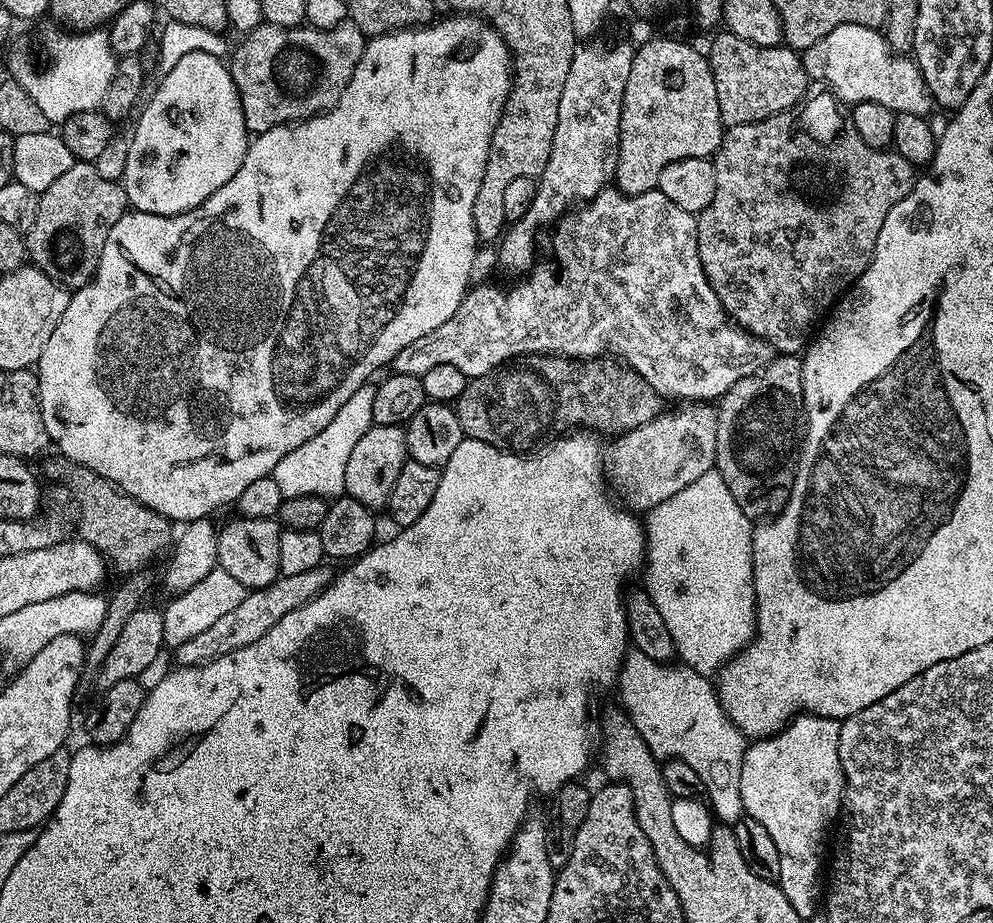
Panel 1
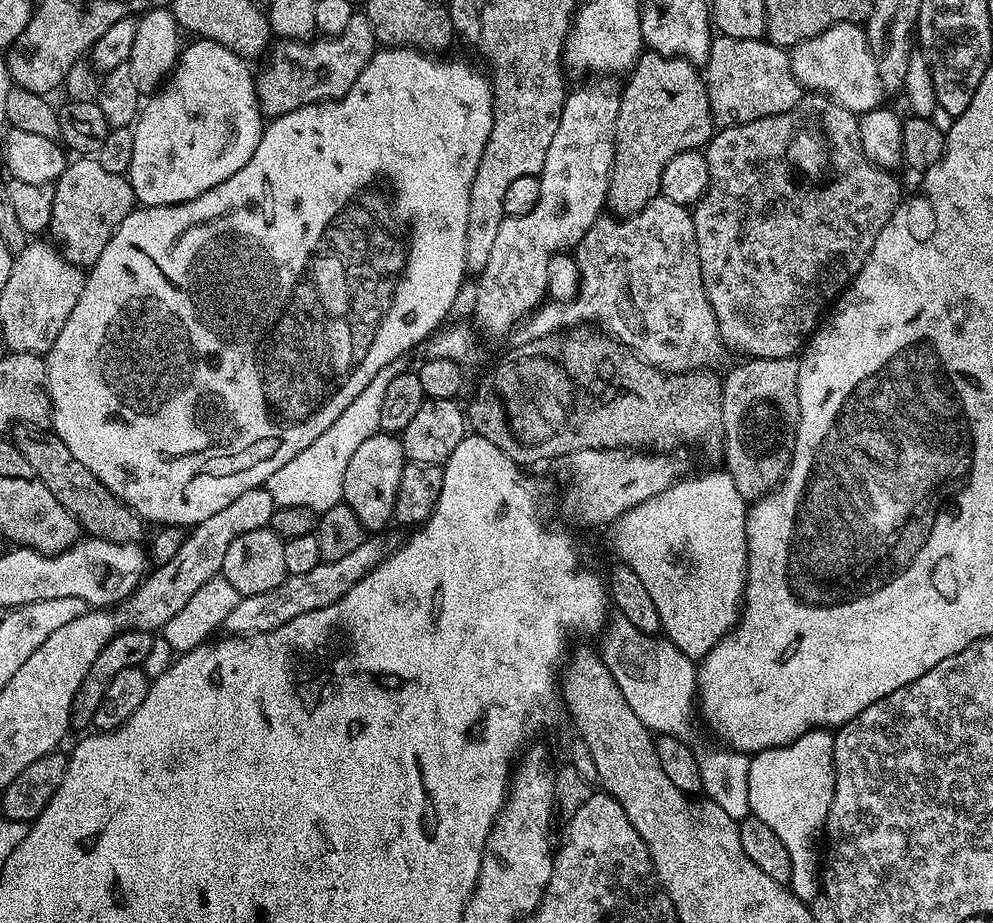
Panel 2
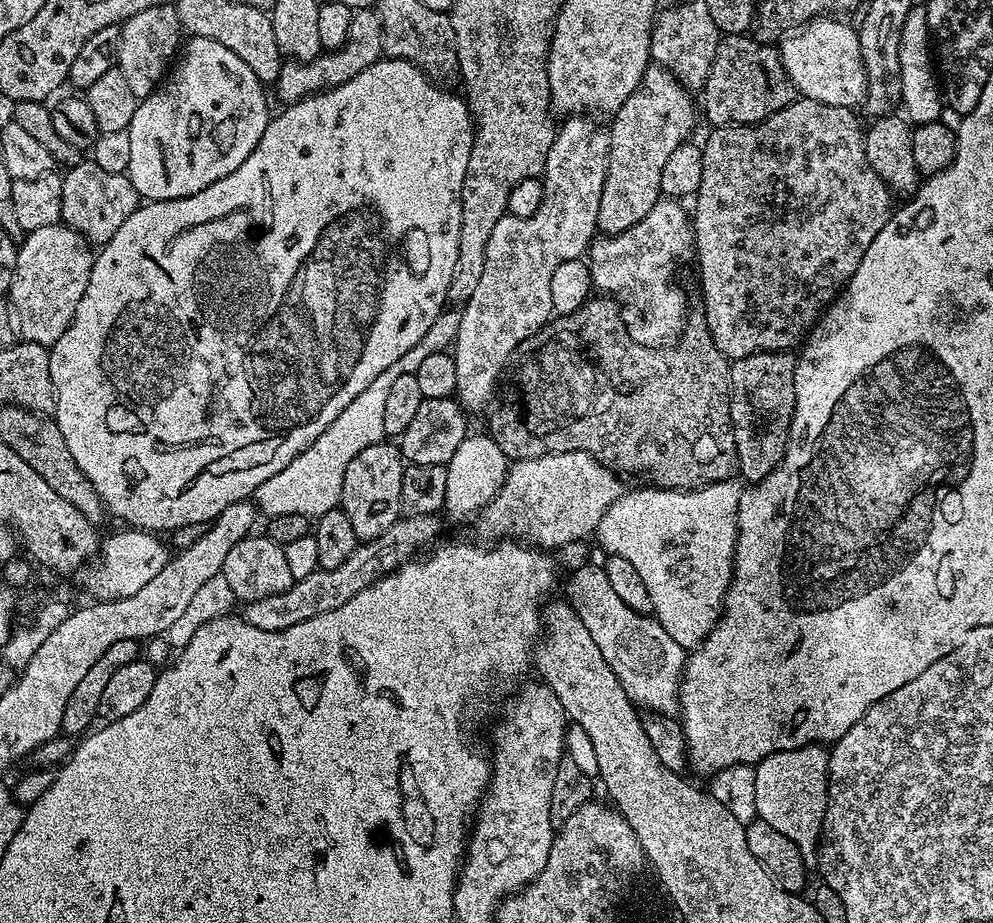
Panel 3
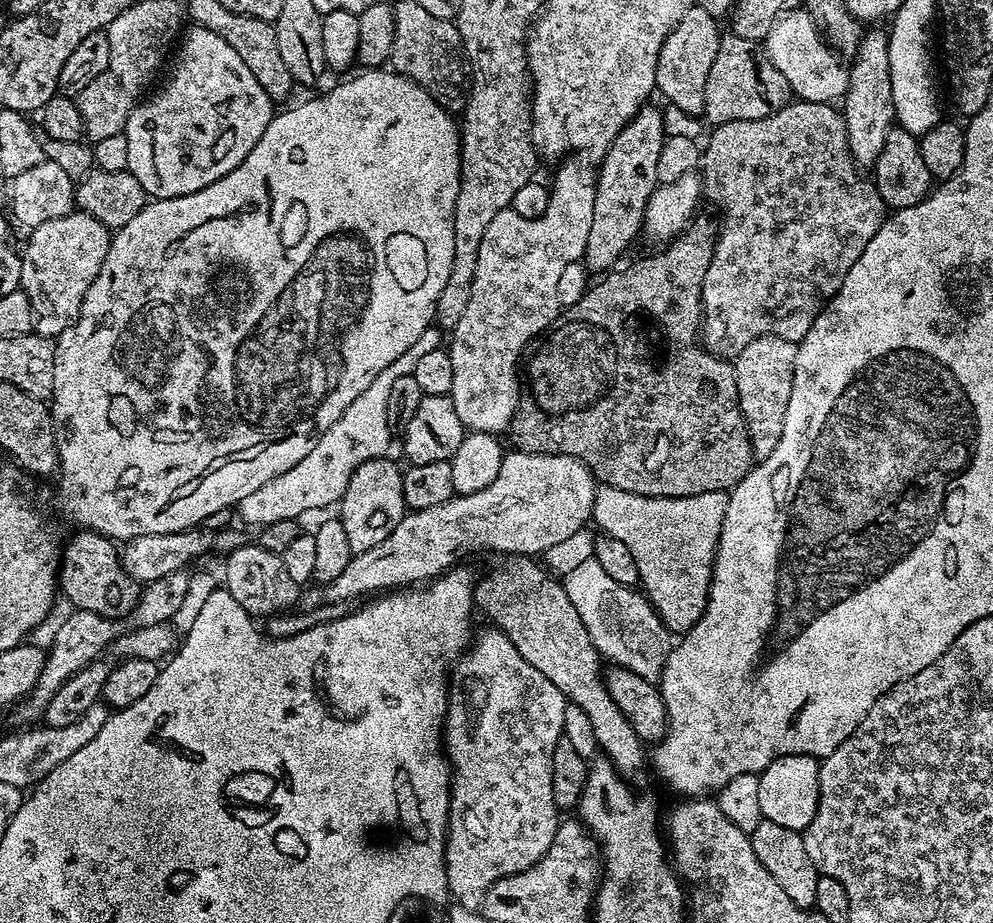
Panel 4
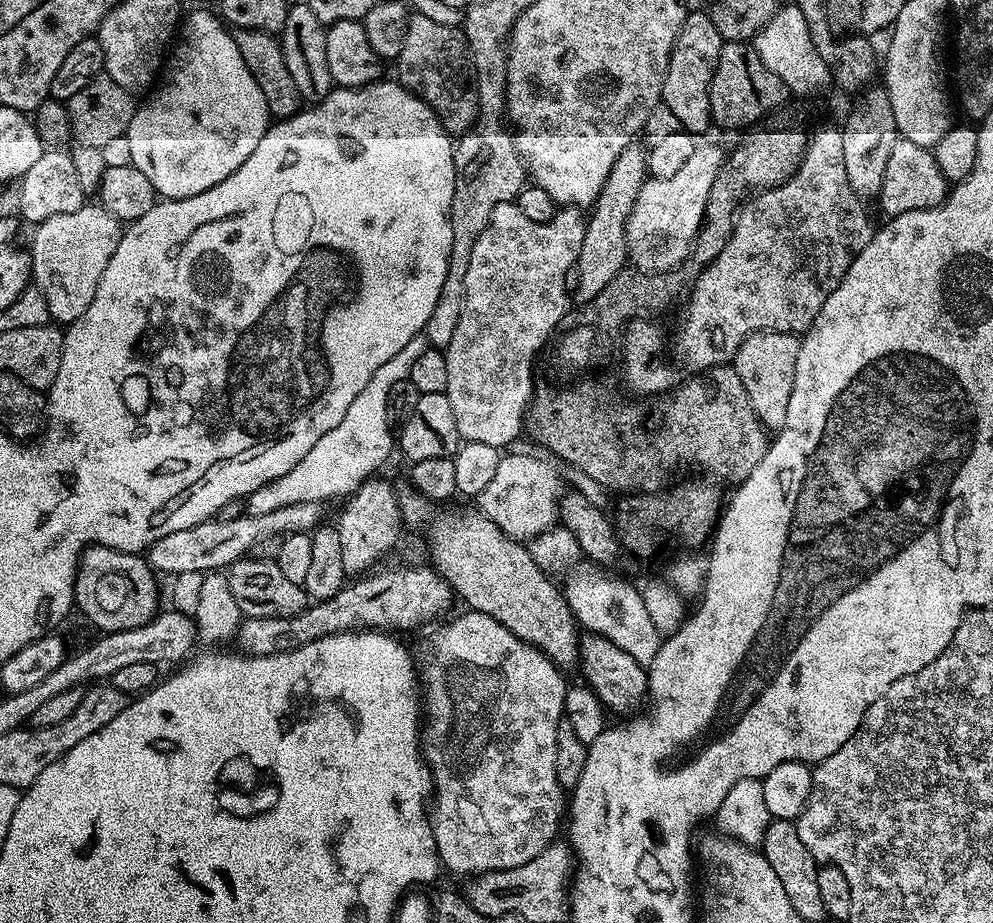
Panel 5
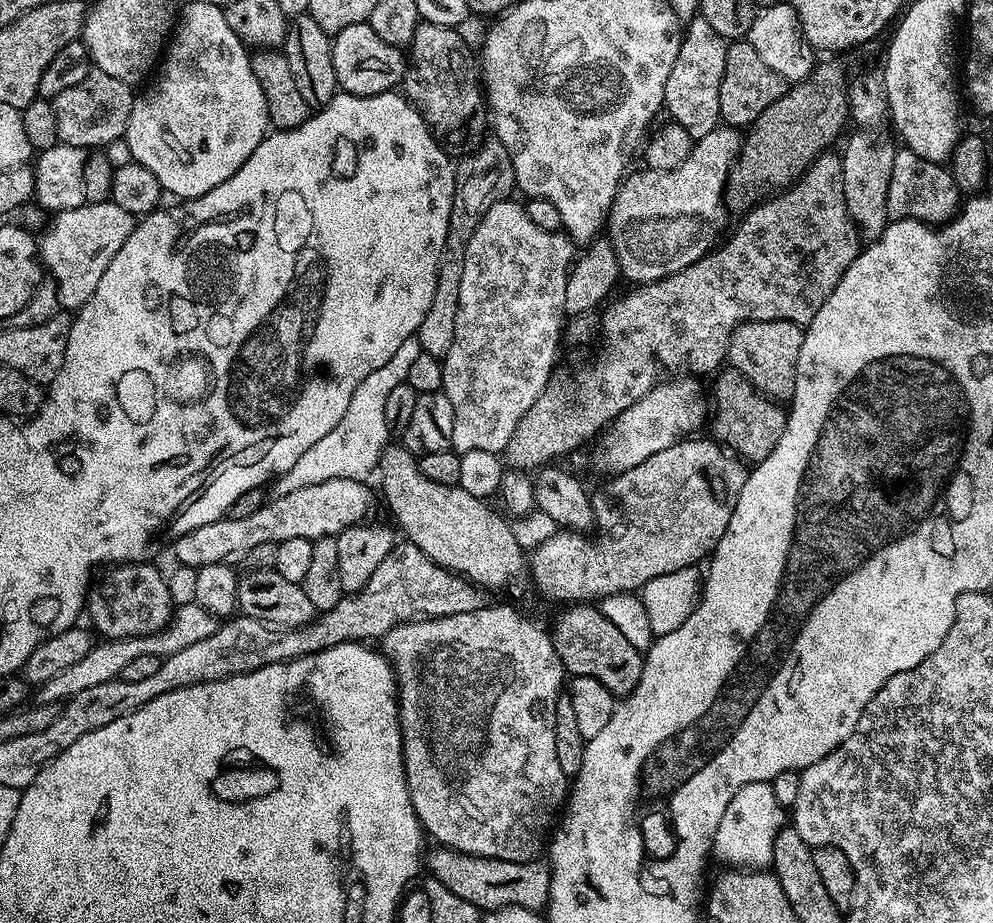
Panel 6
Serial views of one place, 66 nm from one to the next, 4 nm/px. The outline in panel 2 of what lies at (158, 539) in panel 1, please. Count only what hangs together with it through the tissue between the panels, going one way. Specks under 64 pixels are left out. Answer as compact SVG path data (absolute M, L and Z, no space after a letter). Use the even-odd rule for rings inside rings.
M20 426L15 429L14 443L16 449L30 462L34 474L46 482L46 487L72 517L78 521L81 529L89 537L106 542L118 542L119 544L135 544L143 541L145 521L130 505L119 500L102 481L94 478L82 462L78 462L70 454L70 446L66 446L63 435L53 434L51 431L41 430L36 426Z

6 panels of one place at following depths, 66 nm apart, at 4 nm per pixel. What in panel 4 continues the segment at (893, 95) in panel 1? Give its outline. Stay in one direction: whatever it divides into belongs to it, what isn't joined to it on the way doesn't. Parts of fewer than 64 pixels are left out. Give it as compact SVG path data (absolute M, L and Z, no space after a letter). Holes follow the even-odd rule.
M803 7L780 16L774 22L774 26L770 26L766 38L762 41L762 47L774 70L779 70L783 74L799 99L827 104L839 101L847 92L848 68L840 65L841 57L829 46Z

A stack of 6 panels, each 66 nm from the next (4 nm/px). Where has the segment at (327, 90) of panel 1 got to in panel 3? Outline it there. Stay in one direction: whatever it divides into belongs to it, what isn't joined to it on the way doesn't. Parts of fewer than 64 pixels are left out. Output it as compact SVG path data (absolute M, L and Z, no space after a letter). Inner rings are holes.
M371 7L353 11L352 21L344 45L332 51L321 51L317 60L285 59L280 68L280 77L276 79L274 91L284 99L285 105L303 100L305 96L313 95L321 89L336 88L339 84L350 82L362 70L366 70L374 61L384 56L384 35L382 22Z

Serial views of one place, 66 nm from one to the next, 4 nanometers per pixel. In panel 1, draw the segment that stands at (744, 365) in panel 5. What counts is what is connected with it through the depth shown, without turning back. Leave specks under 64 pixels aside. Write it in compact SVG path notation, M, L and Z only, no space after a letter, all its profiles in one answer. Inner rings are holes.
M777 355L762 371L734 382L718 401L715 471L726 478L734 502L753 522L777 516L786 506L796 481L806 431L803 369L804 361L799 355Z

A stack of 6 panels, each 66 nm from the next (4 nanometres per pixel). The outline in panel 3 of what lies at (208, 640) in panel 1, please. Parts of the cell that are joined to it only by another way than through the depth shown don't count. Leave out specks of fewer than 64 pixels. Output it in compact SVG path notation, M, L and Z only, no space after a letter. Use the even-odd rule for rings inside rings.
M430 514L401 515L394 526L386 530L386 534L378 534L378 538L357 543L354 554L350 554L346 562L334 566L334 570L319 567L314 574L306 574L306 578L293 580L286 591L270 592L266 598L251 601L245 607L248 609L242 612L243 619L250 626L258 626L258 630L277 632L290 626L298 626L298 622L306 622L306 618L316 618L318 614L338 610L338 606L350 602L354 594L362 594L366 586L378 582L395 568L402 567L425 550L431 549L439 541L436 539L440 536L440 519L439 515Z

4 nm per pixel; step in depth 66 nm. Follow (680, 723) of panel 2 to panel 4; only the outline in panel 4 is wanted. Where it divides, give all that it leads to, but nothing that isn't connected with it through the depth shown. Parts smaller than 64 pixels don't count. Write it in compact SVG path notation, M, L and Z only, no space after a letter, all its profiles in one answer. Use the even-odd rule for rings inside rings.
M594 558L578 561L562 576L562 583L601 657L609 665L638 674L638 678L659 681L674 640L647 595L636 588L626 588L620 582L614 582L614 578L610 578L610 574L606 574Z

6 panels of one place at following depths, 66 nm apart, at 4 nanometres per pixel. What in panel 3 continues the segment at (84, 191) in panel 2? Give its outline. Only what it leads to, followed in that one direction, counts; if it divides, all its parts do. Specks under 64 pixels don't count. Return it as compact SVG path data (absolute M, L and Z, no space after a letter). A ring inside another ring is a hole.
M91 158L81 159L79 164L71 165L63 173L61 221L82 233L93 246L102 246L114 238L118 226L122 226L122 222L126 222L126 218L130 218L141 203L142 197L134 190L126 174L109 174Z

